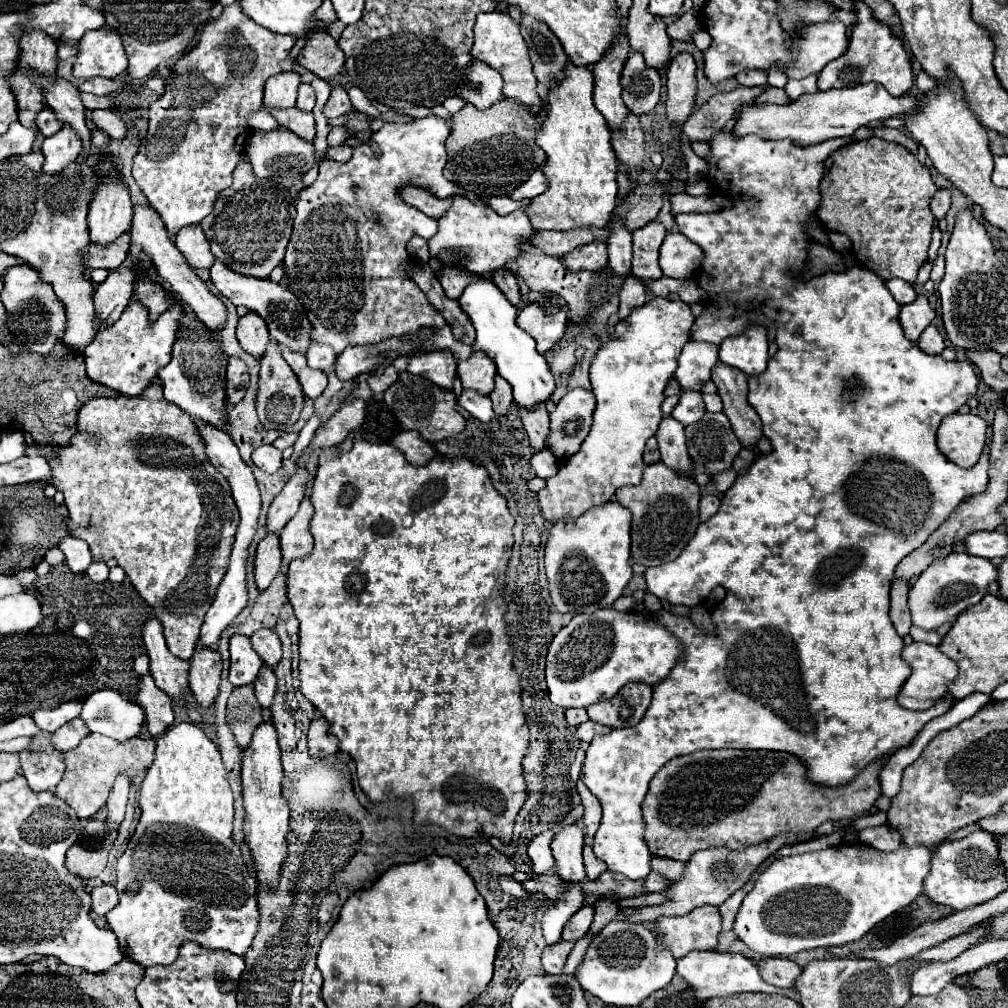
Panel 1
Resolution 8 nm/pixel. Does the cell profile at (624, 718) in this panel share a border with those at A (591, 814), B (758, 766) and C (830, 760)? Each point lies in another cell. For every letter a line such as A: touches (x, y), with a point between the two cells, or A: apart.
A: apart
B: apart
C: touches (641, 718)

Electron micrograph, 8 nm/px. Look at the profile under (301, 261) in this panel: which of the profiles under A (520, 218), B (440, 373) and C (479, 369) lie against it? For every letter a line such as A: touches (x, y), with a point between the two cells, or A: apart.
A: touches (436, 230)
B: touches (442, 348)
C: touches (467, 356)

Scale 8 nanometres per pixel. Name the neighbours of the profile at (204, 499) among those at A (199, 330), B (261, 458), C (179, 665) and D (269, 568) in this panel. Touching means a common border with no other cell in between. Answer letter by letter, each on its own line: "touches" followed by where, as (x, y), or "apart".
A: touches (172, 402)
B: apart
C: touches (165, 639)
D: apart

